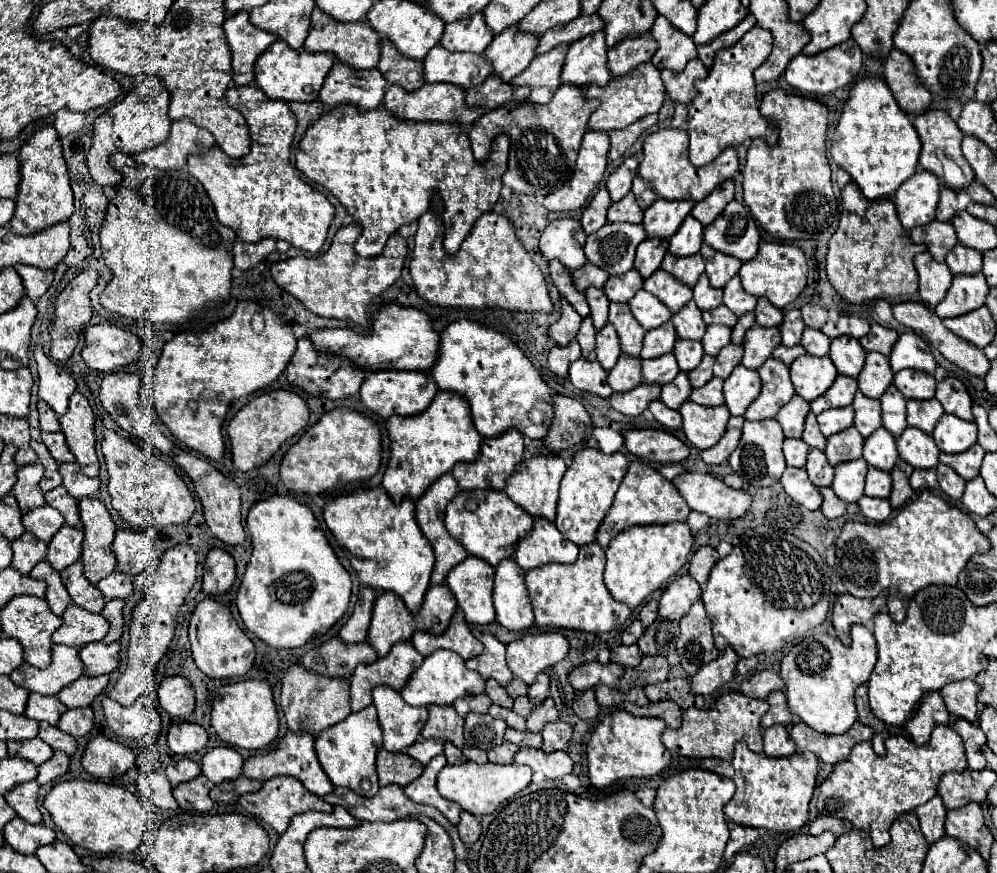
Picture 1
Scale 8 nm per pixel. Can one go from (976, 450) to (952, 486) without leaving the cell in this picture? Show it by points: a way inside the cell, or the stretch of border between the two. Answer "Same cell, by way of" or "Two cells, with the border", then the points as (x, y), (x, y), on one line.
Two cells, with the border (940, 463), (953, 468), (966, 483)

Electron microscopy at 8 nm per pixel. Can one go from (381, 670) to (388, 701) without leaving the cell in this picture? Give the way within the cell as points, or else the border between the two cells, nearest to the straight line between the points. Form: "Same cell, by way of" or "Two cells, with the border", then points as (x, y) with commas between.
Two cells, with the border (372, 705), (372, 693), (373, 690), (377, 688), (377, 686), (386, 686), (387, 688), (393, 688), (394, 691), (400, 691)

